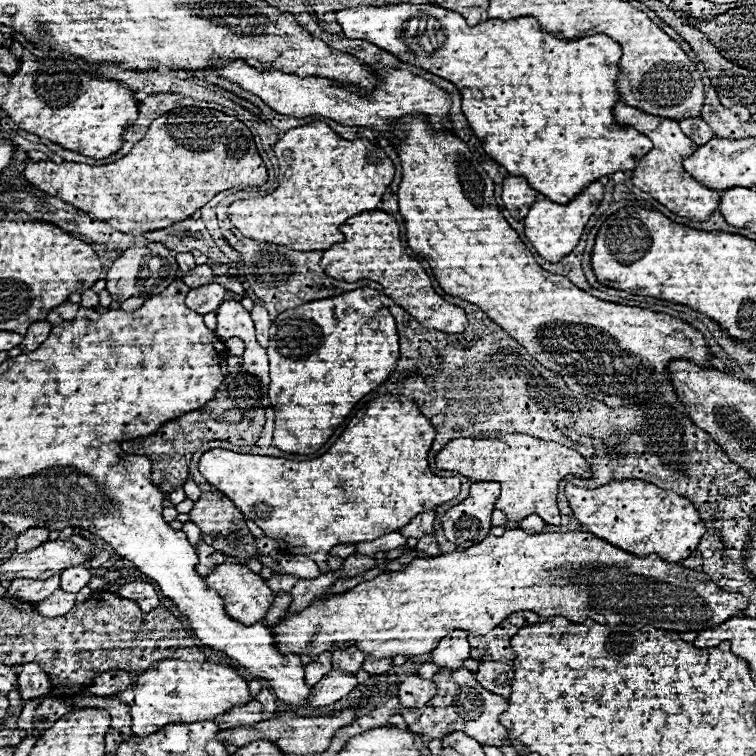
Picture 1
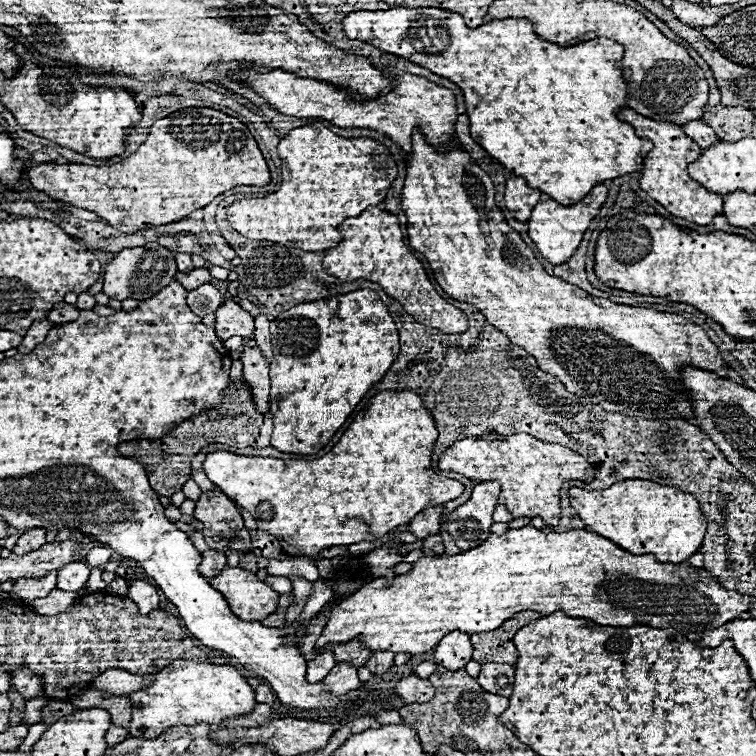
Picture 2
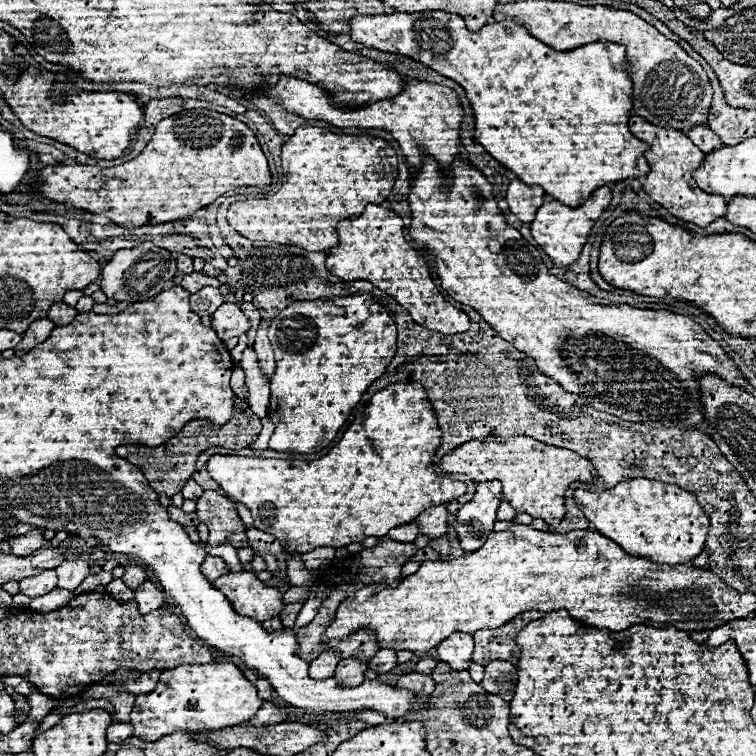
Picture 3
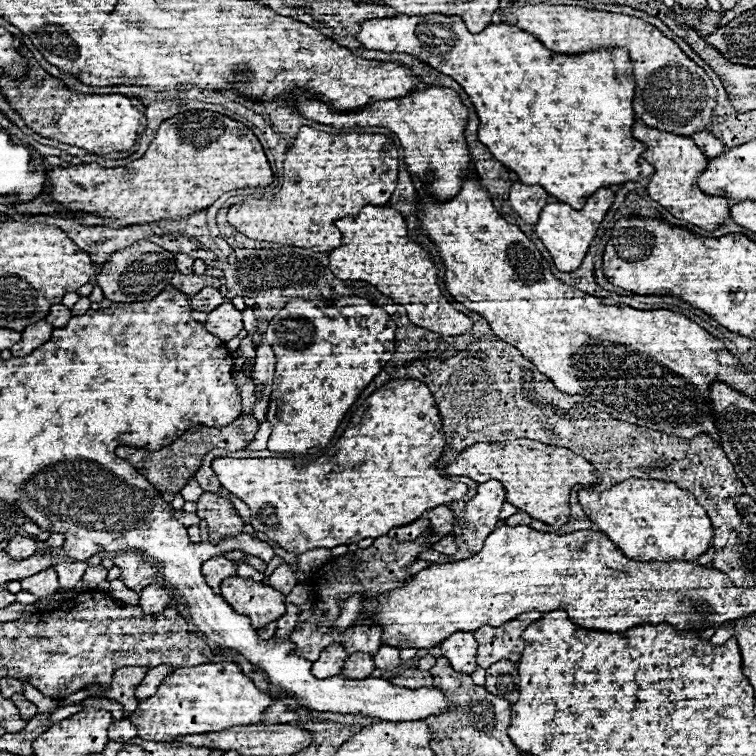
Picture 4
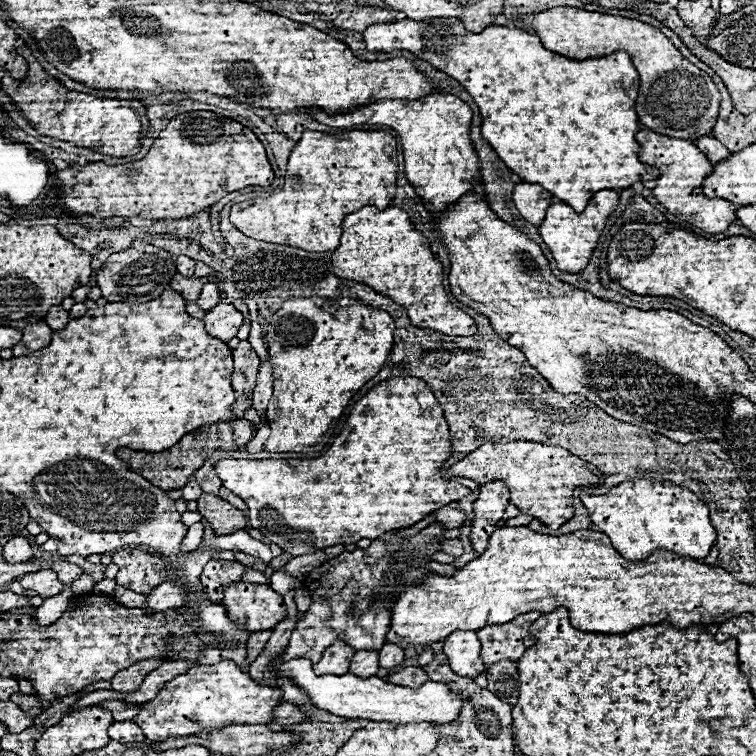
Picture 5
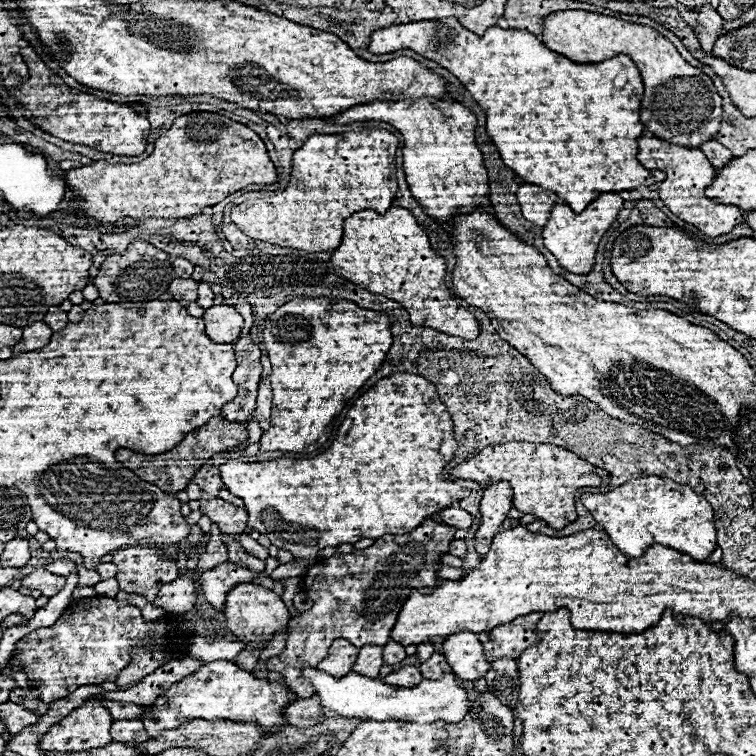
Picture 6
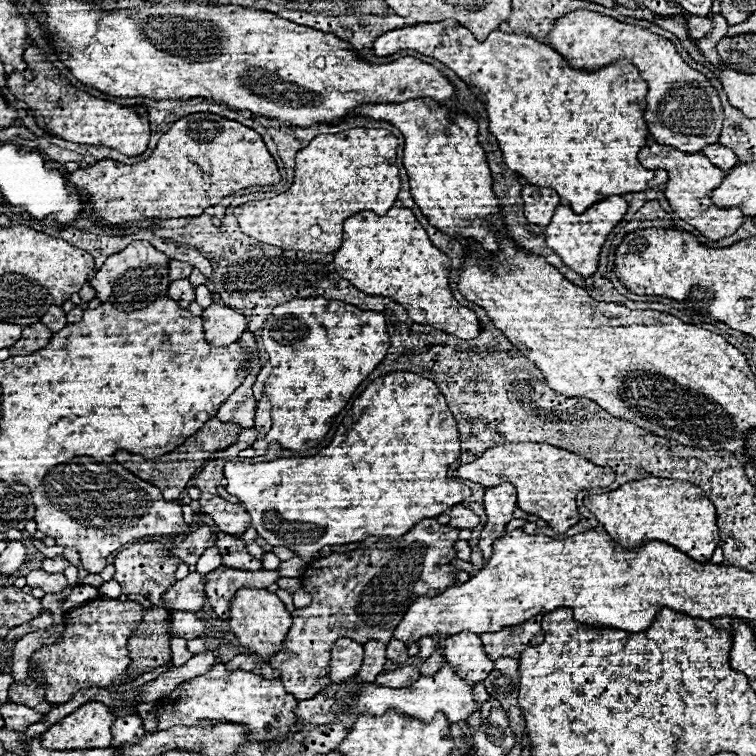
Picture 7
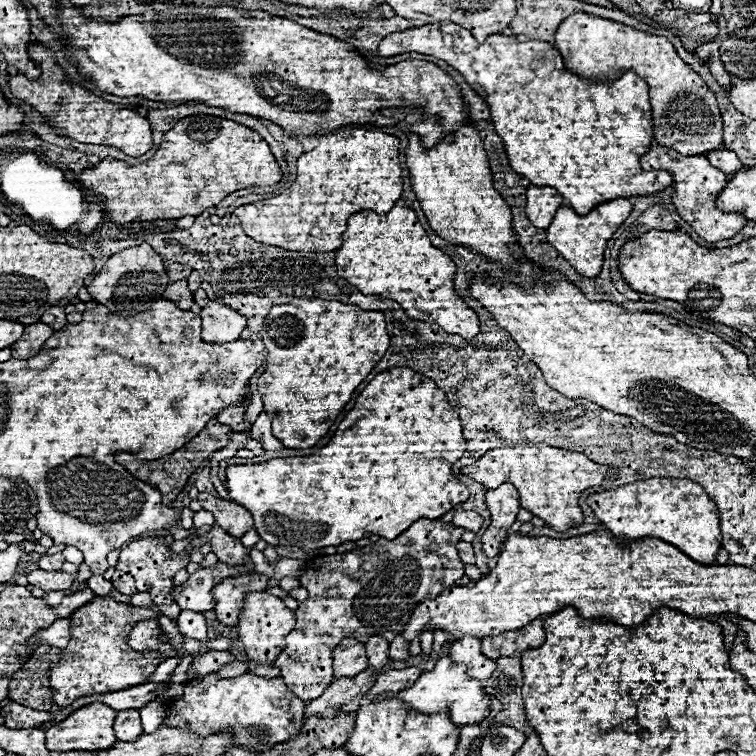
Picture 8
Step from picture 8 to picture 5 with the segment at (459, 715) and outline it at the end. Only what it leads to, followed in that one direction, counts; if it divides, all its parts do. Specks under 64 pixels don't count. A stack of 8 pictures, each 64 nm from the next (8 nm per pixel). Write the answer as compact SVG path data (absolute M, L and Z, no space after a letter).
M276 658L274 664L278 666L278 676L292 680L298 688L306 690L316 708L328 710L330 714L336 714L342 718L366 718L374 722L388 720L396 724L412 724L412 722L446 724L446 722L456 720L462 710L462 696L450 690L450 686L444 682L428 680L418 688L406 688L406 686L384 682L378 676L360 678L350 672L344 676L334 676L334 674L316 676L312 670L312 662L306 658L294 658L284 664L280 662L280 658Z

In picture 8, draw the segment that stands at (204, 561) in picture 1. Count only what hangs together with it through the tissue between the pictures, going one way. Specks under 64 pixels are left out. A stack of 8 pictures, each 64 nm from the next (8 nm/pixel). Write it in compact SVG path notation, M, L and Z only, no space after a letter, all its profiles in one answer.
M250 574L250 576L236 576L226 578L224 582L216 584L212 588L212 594L216 598L216 616L224 626L238 626L240 612L244 608L244 596L248 592L264 590L268 584L268 576L264 574Z

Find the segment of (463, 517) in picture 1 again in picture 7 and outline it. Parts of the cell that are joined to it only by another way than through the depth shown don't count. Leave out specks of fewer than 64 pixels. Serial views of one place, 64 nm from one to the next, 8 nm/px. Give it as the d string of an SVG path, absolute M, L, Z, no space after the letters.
M510 482L488 488L484 494L484 508L488 514L488 524L480 534L478 546L482 550L482 556L488 558L494 550L494 540L498 540L506 532L506 524L514 518L512 514L516 508L516 488Z

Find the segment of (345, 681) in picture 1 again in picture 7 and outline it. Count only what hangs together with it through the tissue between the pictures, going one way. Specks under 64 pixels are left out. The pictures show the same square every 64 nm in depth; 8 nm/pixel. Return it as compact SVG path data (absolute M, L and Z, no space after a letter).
M370 640L368 644L364 644L364 662L362 662L358 676L366 682L374 682L386 662L388 662L386 644L378 640Z

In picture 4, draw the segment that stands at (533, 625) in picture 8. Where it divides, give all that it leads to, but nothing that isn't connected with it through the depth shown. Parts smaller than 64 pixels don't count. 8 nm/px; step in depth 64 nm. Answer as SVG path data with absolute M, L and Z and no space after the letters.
M526 612L522 616L516 616L514 620L510 620L504 626L482 626L474 632L476 640L478 640L478 664L482 668L492 666L498 660L512 660L518 662L526 642L522 640L522 632L534 622L542 618L542 612Z

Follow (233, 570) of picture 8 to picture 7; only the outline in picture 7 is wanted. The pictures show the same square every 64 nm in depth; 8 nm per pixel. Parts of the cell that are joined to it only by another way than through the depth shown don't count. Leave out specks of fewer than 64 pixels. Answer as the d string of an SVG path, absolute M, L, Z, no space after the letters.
M190 572L184 580L172 584L164 594L164 604L182 612L198 612L206 606L206 576Z

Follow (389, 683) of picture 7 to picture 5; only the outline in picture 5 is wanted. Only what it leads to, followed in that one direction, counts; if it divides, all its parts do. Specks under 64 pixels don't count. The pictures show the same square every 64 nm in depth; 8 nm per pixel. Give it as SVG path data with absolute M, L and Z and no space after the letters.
M408 666L396 674L390 674L386 680L390 680L390 684L406 684L408 688L418 688L418 684L428 680L428 676L420 666Z

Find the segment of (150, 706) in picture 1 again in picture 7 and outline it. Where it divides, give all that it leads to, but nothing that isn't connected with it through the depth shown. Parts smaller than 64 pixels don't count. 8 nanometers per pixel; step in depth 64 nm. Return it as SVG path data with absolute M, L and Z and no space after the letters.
M216 664L204 676L182 682L174 692L170 692L158 710L158 728L172 728L174 724L182 726L200 726L200 722L232 722L248 726L248 742L270 742L288 734L298 722L296 716L298 700L284 690L280 678L266 680L254 672L234 672L228 674L224 664Z

